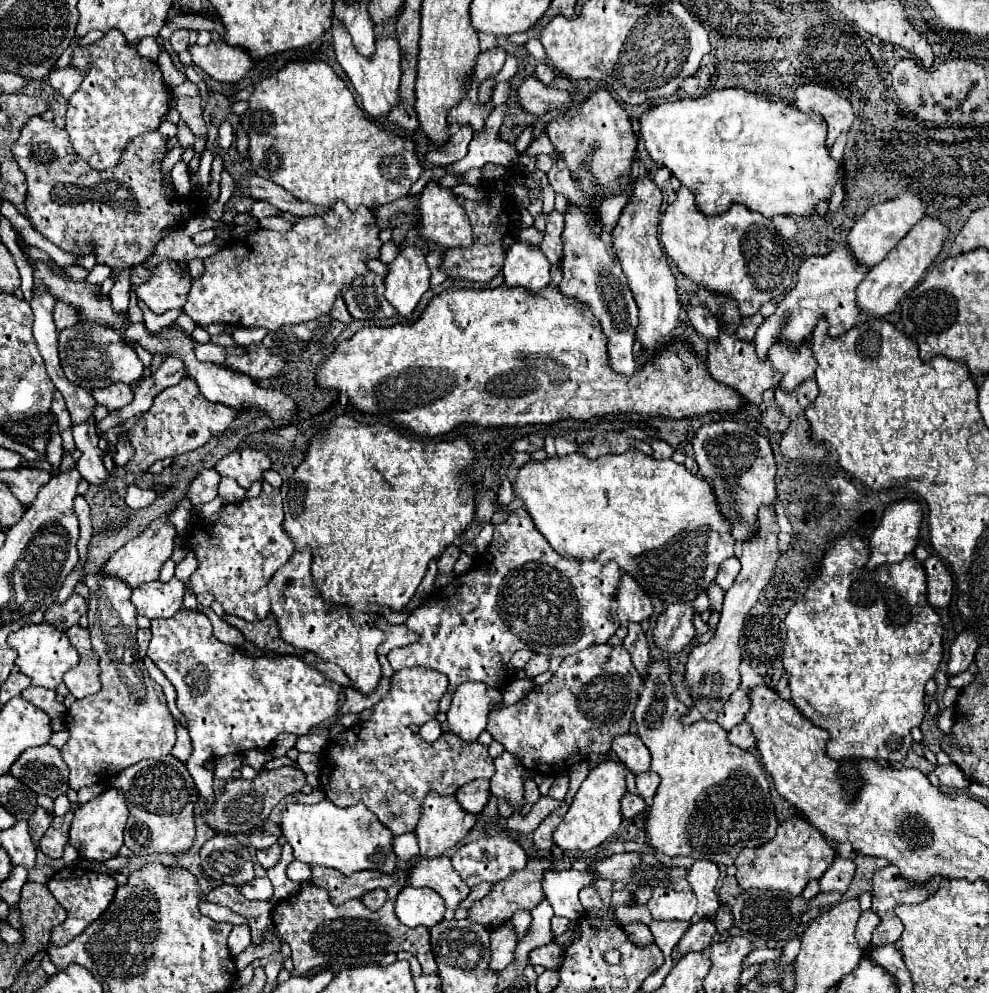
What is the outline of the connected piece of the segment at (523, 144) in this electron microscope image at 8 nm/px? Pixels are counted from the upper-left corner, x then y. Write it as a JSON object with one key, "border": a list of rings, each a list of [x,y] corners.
{"border":[[[532,126],[527,127],[515,142],[515,149],[519,154],[522,154],[531,143],[533,138],[533,130],[534,128]]]}

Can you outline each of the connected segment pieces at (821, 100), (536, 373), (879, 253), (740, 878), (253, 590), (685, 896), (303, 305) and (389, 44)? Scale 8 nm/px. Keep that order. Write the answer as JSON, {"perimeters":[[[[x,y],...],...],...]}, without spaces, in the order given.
{"perimeters":[[[[805,84],[805,86],[797,88],[795,96],[797,96],[795,106],[799,110],[813,110],[825,118],[825,122],[829,126],[827,148],[833,146],[833,142],[837,140],[837,136],[841,132],[847,132],[851,128],[851,124],[853,124],[851,104],[849,104],[849,100],[835,94],[833,90],[823,88],[819,84]]],[[[499,286],[493,290],[487,288],[487,290],[449,290],[449,292],[443,292],[443,294],[431,298],[431,302],[423,310],[421,318],[413,326],[395,324],[395,326],[387,326],[387,328],[377,328],[377,326],[361,328],[349,340],[339,342],[335,352],[321,362],[321,366],[317,368],[317,374],[315,374],[315,384],[319,390],[335,390],[339,394],[347,394],[349,404],[355,406],[359,412],[363,412],[363,416],[373,418],[375,422],[399,424],[399,426],[403,426],[415,434],[421,434],[421,436],[439,436],[439,434],[447,434],[447,432],[455,430],[461,424],[475,424],[475,426],[483,426],[483,428],[487,428],[487,426],[527,426],[527,424],[551,424],[551,422],[557,422],[563,418],[589,420],[595,416],[617,414],[617,412],[639,412],[639,414],[649,414],[649,416],[687,418],[687,416],[705,414],[705,412],[735,412],[735,410],[739,410],[741,408],[741,396],[733,388],[713,380],[705,368],[707,366],[703,364],[703,360],[691,352],[687,342],[675,340],[673,346],[669,346],[667,350],[663,350],[657,356],[657,360],[647,362],[645,368],[641,368],[641,370],[635,370],[635,376],[621,376],[607,366],[607,338],[601,332],[599,320],[591,314],[591,310],[587,306],[581,306],[573,298],[565,298],[559,292],[559,288],[543,288],[541,294],[531,296],[525,288]]],[[[905,192],[893,200],[887,200],[883,204],[877,204],[877,206],[871,206],[857,222],[855,226],[849,230],[847,234],[847,248],[851,250],[853,254],[853,260],[863,266],[863,268],[873,268],[875,264],[879,264],[887,252],[925,216],[925,208],[923,208],[923,202],[911,194],[911,192]]],[[[791,816],[779,822],[777,834],[773,840],[757,846],[757,848],[743,848],[735,858],[737,868],[737,882],[741,890],[761,888],[761,890],[781,890],[789,896],[799,896],[807,882],[817,880],[823,872],[835,862],[837,850],[831,846],[817,828],[813,828],[803,816]]],[[[263,482],[263,490],[257,498],[227,504],[210,520],[201,520],[201,525],[208,525],[207,534],[191,546],[199,568],[189,578],[187,588],[195,594],[213,594],[215,600],[223,604],[225,614],[239,616],[247,622],[263,620],[271,606],[267,598],[267,582],[279,566],[289,562],[289,556],[293,554],[293,542],[283,532],[283,502],[279,490]]],[[[653,888],[653,896],[647,906],[655,920],[691,920],[697,898],[693,890],[677,892],[671,888]]],[[[337,200],[323,216],[303,216],[287,232],[275,232],[265,228],[249,230],[243,238],[225,242],[217,254],[203,260],[205,272],[191,280],[189,298],[183,310],[199,324],[227,324],[227,326],[253,326],[277,332],[285,324],[301,324],[315,320],[321,314],[329,314],[335,300],[349,290],[349,284],[357,276],[369,272],[367,260],[379,258],[383,242],[379,240],[379,224],[373,208],[357,208],[351,212],[341,200]]],[[[333,18],[333,46],[335,46],[335,56],[345,74],[351,78],[357,94],[361,96],[361,106],[363,110],[377,120],[379,116],[387,116],[391,108],[397,106],[399,102],[399,86],[401,86],[401,48],[397,40],[393,38],[377,38],[377,50],[371,58],[361,56],[353,44],[351,36],[345,32],[345,28]]]]}

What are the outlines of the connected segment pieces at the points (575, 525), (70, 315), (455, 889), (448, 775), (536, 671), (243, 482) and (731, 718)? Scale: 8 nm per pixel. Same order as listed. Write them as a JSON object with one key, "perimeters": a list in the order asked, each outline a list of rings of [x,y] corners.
{"perimeters":[[[[629,450],[597,460],[581,452],[529,460],[519,468],[513,492],[523,500],[535,528],[555,552],[575,560],[615,560],[649,596],[667,604],[693,602],[715,580],[719,564],[733,556],[731,526],[719,514],[711,486],[671,458],[655,460],[643,452]]],[[[57,302],[55,304],[55,326],[57,330],[65,330],[65,328],[71,328],[73,324],[77,324],[77,310],[71,308],[69,304],[63,304],[63,302]]],[[[437,856],[433,860],[413,858],[409,860],[409,880],[411,886],[429,886],[445,900],[449,910],[457,910],[459,902],[469,894],[469,886],[451,866],[447,856]]],[[[429,668],[395,672],[391,690],[373,706],[369,720],[357,722],[329,740],[319,774],[325,796],[341,808],[363,802],[393,836],[399,836],[413,832],[419,820],[419,806],[429,792],[449,796],[475,778],[489,780],[493,776],[493,758],[487,754],[487,746],[479,742],[463,744],[455,734],[445,734],[433,744],[427,744],[413,730],[435,718],[445,692],[445,674]]],[[[537,654],[537,656],[533,656],[527,664],[525,664],[525,672],[527,672],[527,678],[535,678],[535,676],[539,676],[539,674],[543,674],[543,672],[547,672],[547,668],[549,668],[549,656],[545,656],[545,654]]],[[[235,450],[229,452],[225,458],[221,458],[215,464],[215,470],[221,476],[235,478],[241,488],[249,488],[253,482],[263,478],[265,470],[271,470],[271,460],[267,454],[257,452],[257,450]]],[[[743,688],[733,692],[733,696],[725,702],[721,712],[717,714],[717,724],[721,724],[723,730],[731,730],[735,724],[743,722],[743,716],[749,710],[749,698]]]]}

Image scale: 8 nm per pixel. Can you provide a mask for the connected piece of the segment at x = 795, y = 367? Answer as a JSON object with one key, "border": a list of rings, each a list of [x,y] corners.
{"border":[[[775,344],[769,350],[769,362],[773,364],[775,370],[783,374],[781,388],[785,392],[793,392],[801,382],[815,378],[817,362],[813,358],[811,344],[805,344],[799,350],[787,348],[783,344]]]}

